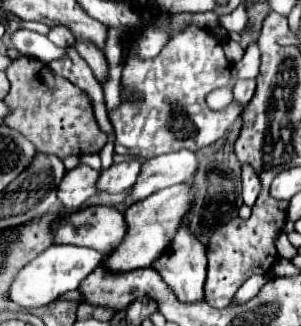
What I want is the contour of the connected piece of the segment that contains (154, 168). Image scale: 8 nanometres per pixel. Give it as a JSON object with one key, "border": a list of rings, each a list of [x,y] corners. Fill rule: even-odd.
{"border":[[[179,150],[143,162],[141,176],[131,188],[127,204],[143,200],[163,188],[181,182],[191,182],[193,174],[197,172],[197,164],[199,164],[199,156],[193,150]]]}

